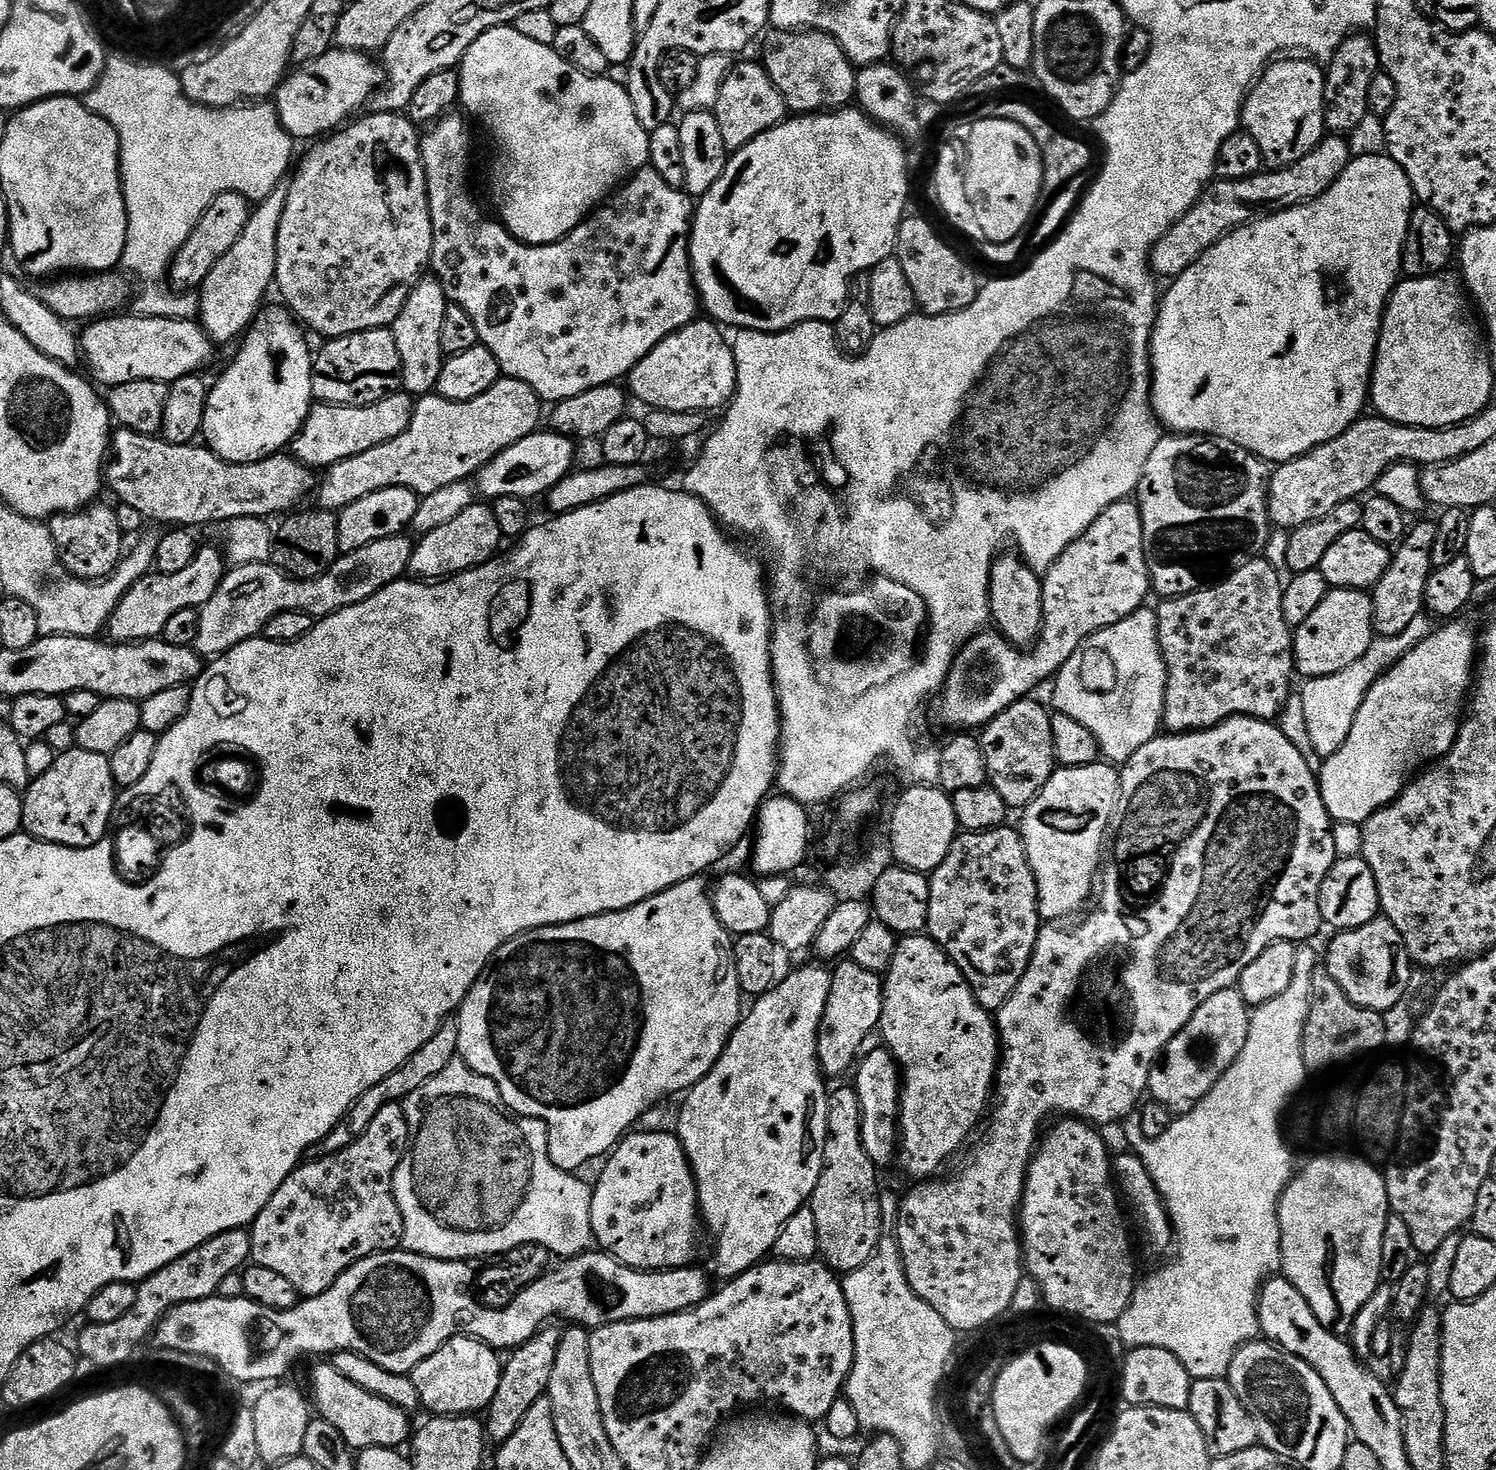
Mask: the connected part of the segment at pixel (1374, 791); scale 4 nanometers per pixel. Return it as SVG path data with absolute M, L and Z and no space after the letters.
M1448 622L1433 631L1421 644L1414 646L1410 654L1378 677L1354 718L1354 726L1350 726L1346 742L1318 768L1322 802L1336 824L1363 826L1375 812L1393 804L1421 769L1447 756L1454 746L1478 664L1477 633L1475 636L1466 625L1456 623L1460 622Z

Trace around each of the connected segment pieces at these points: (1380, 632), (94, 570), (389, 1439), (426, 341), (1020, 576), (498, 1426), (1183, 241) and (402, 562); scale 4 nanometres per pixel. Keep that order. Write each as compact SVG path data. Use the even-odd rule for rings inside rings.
M1424 520L1407 529L1403 540L1395 545L1392 552L1392 561L1382 574L1382 578L1371 589L1372 597L1372 626L1377 637L1402 634L1414 618L1418 618L1424 612L1424 595L1426 594L1426 582L1432 573L1432 551L1434 550L1434 538L1436 537L1436 524L1433 521Z
M93 503L78 512L62 512L47 521L60 561L68 573L79 580L95 582L109 579L126 552L124 532L116 521L115 510L100 503Z
M320 1362L316 1369L312 1372L312 1392L310 1391L310 1400L321 1417L330 1422L334 1422L342 1438L346 1438L346 1442L354 1450L363 1450L366 1448L394 1448L399 1449L400 1443L407 1441L410 1436L410 1428L408 1432L408 1416L409 1413L392 1404L386 1398L370 1394L366 1390L362 1390L362 1386L354 1386L354 1382L350 1382L350 1378L342 1378L342 1374L338 1374L338 1370L331 1362Z
M425 275L412 287L411 294L406 298L406 306L402 306L402 314L391 324L394 334L394 346L398 346L398 358L402 360L400 383L403 391L413 398L427 396L436 392L438 374L442 374L442 366L446 359L442 350L442 322L446 315L446 306L450 303L446 290L440 285L435 275Z
M997 555L992 563L988 611L995 631L999 632L1012 647L1024 650L1039 640L1040 629L1044 627L1044 585L1041 577L1023 563L1019 555L1004 555Z
M545 1326L525 1344L511 1349L509 1360L503 1361L500 1370L498 1391L486 1409L486 1436L493 1445L504 1444L514 1434L536 1400L545 1399L550 1386L550 1373L554 1371L554 1358L558 1358L558 1342L561 1329L556 1326Z
M1340 134L1325 135L1320 144L1306 154L1306 158L1294 162L1291 168L1261 170L1258 175L1245 180L1213 179L1196 199L1196 205L1182 219L1171 224L1162 238L1158 238L1150 261L1153 273L1157 277L1165 276L1165 281L1171 282L1194 266L1194 262L1198 262L1210 246L1217 244L1223 236L1230 235L1234 229L1251 224L1261 214L1307 204L1309 200L1326 194L1354 158L1354 152L1348 149L1344 140L1347 139Z
M408 534L382 538L378 542L370 542L370 546L362 546L362 550L341 554L324 573L314 580L290 578L288 573L281 570L281 568L277 568L271 562L232 568L218 586L214 598L210 598L210 602L206 602L204 607L199 609L200 625L198 626L198 638L194 647L204 658L223 656L225 652L228 652L234 646L238 646L247 640L257 639L263 633L266 625L275 616L283 612L305 612L307 616L323 618L342 610L346 606L366 602L366 598L378 594L378 590L390 586L396 580L405 579L413 547L413 537L408 537Z

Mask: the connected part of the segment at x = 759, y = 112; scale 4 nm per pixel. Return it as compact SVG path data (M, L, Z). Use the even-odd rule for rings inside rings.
M763 63L740 64L721 82L720 89L716 92L714 115L718 130L722 132L722 142L729 150L735 150L784 121L786 105Z

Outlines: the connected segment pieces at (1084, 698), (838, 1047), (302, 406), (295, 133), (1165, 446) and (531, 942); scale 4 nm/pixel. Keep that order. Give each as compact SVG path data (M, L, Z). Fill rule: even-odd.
M1145 606L1130 614L1130 618L1122 618L1122 622L1106 626L1106 630L1098 630L1093 636L1088 636L1086 642L1074 650L1070 662L1066 662L1066 666L1062 666L1062 670L1054 677L1051 707L1086 726L1086 730L1094 734L1105 761L1123 766L1161 731L1167 681L1168 671L1160 649L1156 613L1151 607Z
M850 958L835 965L816 1043L820 1067L829 1077L840 1076L848 1067L851 1069L857 1063L861 1055L860 1047L867 1042L868 1035L875 1033L880 1027L883 1005L884 981L877 973L862 970L862 966L858 966Z
M270 304L257 312L242 337L240 353L208 389L202 436L207 447L232 464L253 464L283 453L314 406L313 349L308 349L305 333L287 307Z
M336 48L318 58L318 62L297 67L296 73L293 71L285 75L274 93L274 107L280 125L288 131L293 141L312 142L327 137L345 122L351 121L367 105L382 80L377 61L375 64L372 60L375 59L371 55Z
M1187 434L1161 438L1154 446L1154 454L1146 458L1140 486L1134 493L1144 523L1144 553L1151 591L1160 598L1194 594L1220 584L1230 574L1242 570L1246 562L1261 559L1270 535L1269 479L1270 468L1265 461L1229 440Z
M695 876L626 910L607 912L569 924L552 924L548 928L535 928L533 932L515 936L497 950L494 959L458 1009L459 1059L469 1064L478 1074L496 1083L509 1113L544 1121L548 1127L548 1153L554 1166L558 1166L563 1172L579 1173L583 1164L607 1157L625 1133L635 1125L632 1123L639 1116L646 1115L659 1100L664 1100L675 1092L687 1093L699 1080L706 1078L706 1074L724 1053L728 1039L742 1019L742 993L736 969L734 937L725 930L722 922L718 922L718 914L712 905L710 884L706 881L704 876Z

